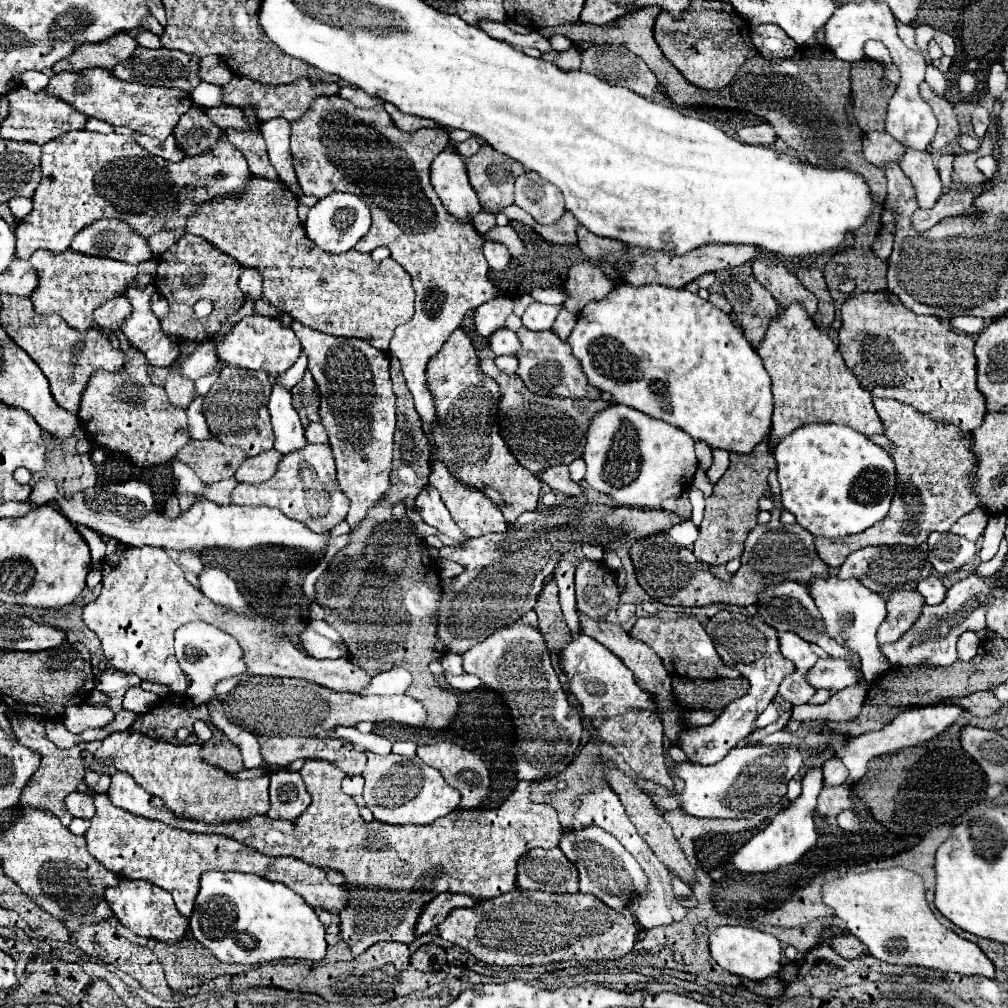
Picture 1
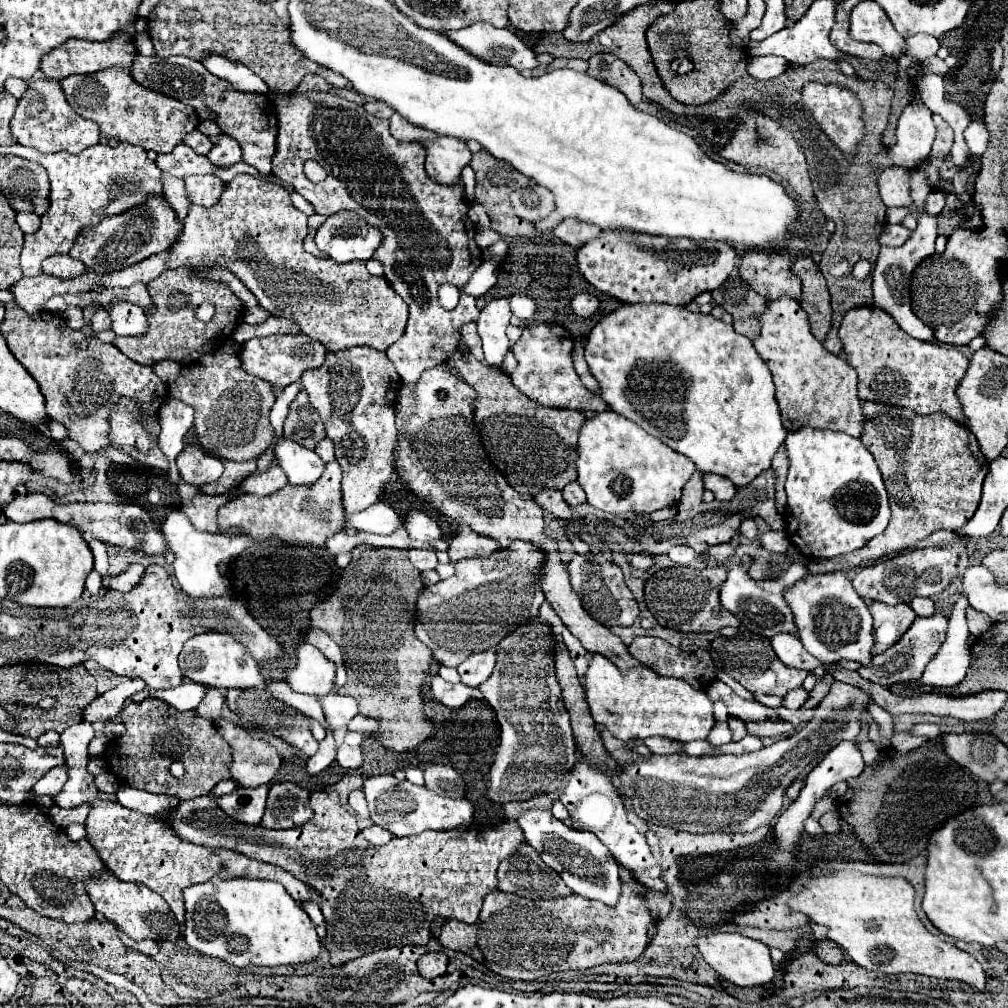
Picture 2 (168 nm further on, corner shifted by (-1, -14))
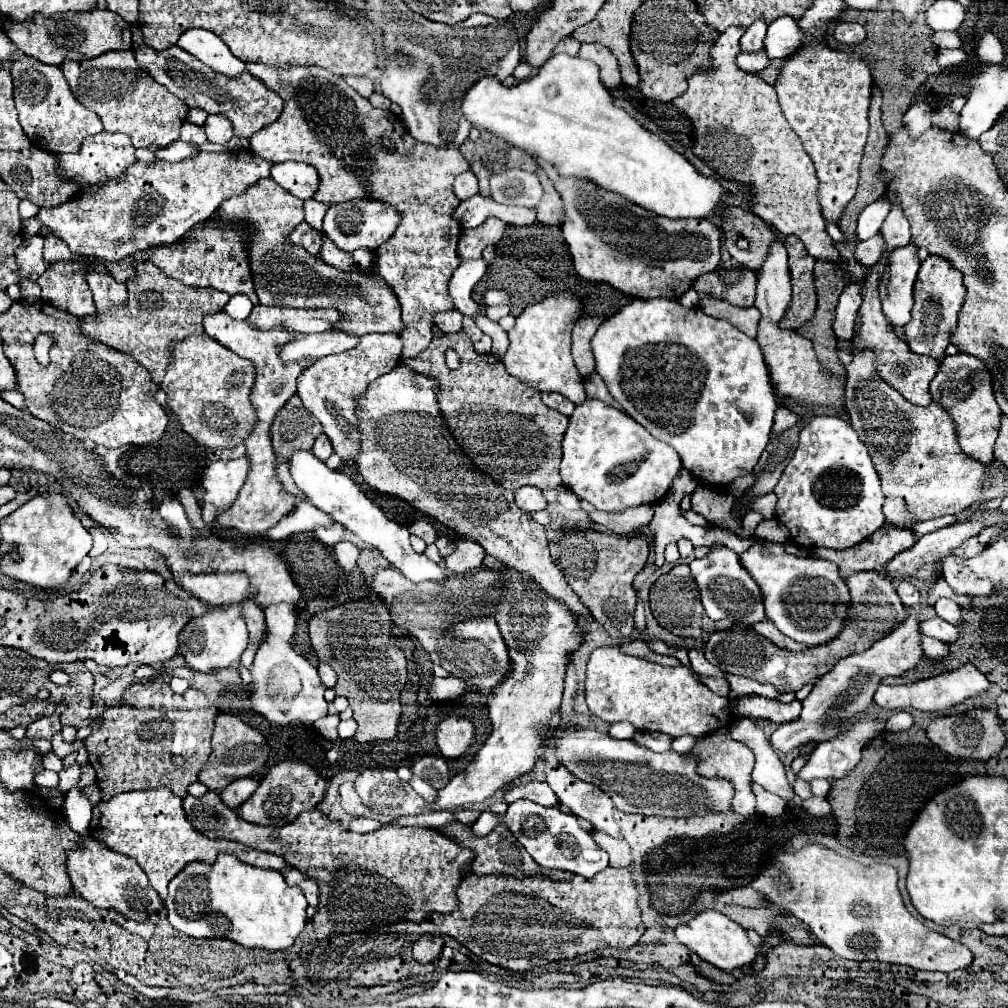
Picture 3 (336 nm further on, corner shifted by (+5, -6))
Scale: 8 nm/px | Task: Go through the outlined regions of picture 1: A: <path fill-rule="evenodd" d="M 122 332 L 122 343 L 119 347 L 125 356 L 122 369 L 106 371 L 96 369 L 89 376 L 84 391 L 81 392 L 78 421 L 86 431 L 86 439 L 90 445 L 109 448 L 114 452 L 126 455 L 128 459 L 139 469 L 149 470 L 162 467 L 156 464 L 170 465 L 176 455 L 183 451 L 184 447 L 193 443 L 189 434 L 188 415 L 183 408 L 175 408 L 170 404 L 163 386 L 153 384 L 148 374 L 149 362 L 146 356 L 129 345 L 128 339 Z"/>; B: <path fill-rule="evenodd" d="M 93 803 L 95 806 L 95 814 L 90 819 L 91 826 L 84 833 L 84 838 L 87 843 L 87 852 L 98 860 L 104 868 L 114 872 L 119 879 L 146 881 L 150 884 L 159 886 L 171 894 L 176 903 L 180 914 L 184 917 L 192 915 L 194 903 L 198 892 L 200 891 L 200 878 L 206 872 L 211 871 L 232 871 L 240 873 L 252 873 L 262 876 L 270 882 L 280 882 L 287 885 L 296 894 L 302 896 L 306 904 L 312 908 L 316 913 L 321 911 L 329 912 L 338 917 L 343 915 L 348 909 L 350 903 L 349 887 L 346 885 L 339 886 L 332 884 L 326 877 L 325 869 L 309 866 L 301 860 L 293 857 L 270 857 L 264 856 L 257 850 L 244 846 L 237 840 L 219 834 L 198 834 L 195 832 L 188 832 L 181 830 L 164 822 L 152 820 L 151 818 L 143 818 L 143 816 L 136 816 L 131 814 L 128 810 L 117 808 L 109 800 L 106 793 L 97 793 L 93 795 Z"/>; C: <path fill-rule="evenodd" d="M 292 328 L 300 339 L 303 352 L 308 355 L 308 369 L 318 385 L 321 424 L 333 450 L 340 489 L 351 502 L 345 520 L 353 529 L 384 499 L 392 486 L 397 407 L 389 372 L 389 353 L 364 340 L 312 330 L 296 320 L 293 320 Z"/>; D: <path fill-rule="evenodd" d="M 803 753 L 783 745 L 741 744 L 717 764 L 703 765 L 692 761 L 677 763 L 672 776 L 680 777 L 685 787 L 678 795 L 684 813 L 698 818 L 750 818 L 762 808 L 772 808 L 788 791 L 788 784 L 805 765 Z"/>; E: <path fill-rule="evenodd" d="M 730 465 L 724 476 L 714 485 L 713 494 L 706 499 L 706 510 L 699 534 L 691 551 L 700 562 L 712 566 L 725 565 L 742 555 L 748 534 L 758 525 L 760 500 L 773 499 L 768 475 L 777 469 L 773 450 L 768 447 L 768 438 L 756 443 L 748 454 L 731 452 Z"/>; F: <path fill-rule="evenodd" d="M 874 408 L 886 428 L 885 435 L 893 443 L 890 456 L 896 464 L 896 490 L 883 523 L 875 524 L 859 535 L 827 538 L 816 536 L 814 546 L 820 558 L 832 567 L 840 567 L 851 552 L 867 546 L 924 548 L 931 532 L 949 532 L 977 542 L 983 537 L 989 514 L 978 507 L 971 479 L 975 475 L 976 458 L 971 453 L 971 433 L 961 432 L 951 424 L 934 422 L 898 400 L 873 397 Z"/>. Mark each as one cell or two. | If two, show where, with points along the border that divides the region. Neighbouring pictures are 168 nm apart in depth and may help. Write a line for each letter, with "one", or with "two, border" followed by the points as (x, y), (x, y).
A: one
B: one
C: one
D: one
E: one
F: two, border (977, 507), (962, 515), (949, 528), (950, 530)

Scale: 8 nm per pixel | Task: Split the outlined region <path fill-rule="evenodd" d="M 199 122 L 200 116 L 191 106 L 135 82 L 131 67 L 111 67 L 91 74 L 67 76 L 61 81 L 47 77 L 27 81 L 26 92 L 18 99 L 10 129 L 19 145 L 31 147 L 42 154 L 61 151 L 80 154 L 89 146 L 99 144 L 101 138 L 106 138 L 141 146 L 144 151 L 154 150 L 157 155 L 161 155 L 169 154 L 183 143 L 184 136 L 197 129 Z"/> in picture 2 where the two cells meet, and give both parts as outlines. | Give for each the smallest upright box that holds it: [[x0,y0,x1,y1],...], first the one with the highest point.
[[60,67,200,155],[10,77,102,154]]

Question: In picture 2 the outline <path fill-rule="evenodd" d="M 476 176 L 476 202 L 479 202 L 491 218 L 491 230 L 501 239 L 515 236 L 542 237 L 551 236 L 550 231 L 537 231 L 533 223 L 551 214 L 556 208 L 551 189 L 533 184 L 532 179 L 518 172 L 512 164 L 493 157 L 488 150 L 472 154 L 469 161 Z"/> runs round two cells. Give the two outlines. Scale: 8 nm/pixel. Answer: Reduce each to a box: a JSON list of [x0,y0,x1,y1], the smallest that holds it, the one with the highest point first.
[[469,149,551,240],[509,184,556,223]]

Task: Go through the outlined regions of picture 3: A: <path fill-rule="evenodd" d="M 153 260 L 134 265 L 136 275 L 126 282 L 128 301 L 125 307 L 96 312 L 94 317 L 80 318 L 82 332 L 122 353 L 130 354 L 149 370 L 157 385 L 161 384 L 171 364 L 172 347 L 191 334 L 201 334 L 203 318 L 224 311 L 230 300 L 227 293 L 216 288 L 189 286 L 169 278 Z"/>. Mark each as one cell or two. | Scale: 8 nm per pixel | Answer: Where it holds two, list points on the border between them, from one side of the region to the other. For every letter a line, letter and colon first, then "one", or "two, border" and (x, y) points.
A: one

